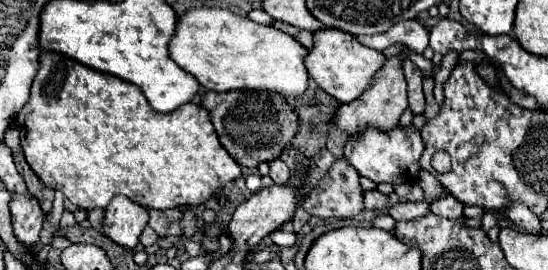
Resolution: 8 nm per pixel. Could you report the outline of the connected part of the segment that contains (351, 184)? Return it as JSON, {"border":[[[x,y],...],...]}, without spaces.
{"border":[[[334,161],[328,173],[306,195],[302,207],[312,217],[356,217],[364,207],[358,177],[350,163]]]}

